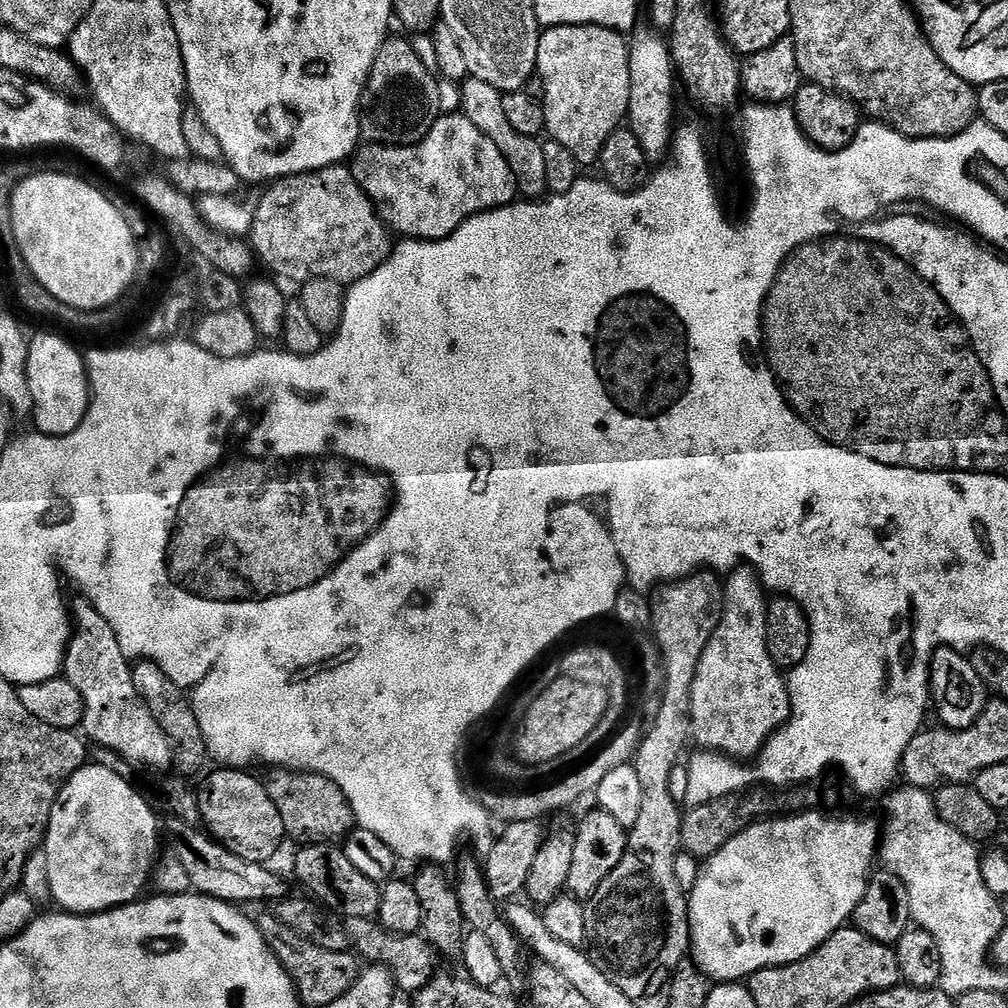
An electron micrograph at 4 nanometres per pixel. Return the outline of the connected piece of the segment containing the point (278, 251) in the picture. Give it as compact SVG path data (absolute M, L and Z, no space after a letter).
M333 166L331 168L323 168L317 172L307 172L301 176L287 176L285 180L275 181L269 188L272 189L261 198L260 205L255 205L254 208L253 224L250 231L250 247L258 257L259 263L261 260L273 272L269 272L273 277L279 278L281 281L298 280L297 282L305 282L310 279L332 279L343 286L351 286L356 281L366 278L374 270L378 270L378 266L385 264L389 256L391 256L394 247L393 233L388 225L385 224L384 219L376 213L376 207L372 205L372 199L364 193L362 186L358 186L351 167Z

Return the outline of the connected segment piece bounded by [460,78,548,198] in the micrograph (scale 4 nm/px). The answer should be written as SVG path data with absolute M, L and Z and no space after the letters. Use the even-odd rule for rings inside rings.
M468 78L464 84L464 89L460 92L460 104L462 115L470 118L498 150L502 150L502 158L510 166L510 170L516 175L516 190L524 198L540 198L548 192L548 183L546 182L546 154L544 153L544 144L535 136L523 136L510 126L506 119L506 113L502 111L502 94L490 82L482 82L475 78Z

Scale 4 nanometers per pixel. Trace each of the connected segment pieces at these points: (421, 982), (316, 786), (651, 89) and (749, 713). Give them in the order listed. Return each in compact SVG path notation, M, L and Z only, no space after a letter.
M347 918L343 921L342 927L348 935L349 945L354 949L355 955L361 961L368 960L364 962L369 965L387 968L393 984L401 993L418 993L437 975L438 953L423 935L392 935L372 918Z
M272 768L269 776L264 780L264 789L270 794L270 802L278 806L278 814L282 814L285 833L297 840L297 845L327 844L340 842L353 831L354 817L352 807L348 805L346 794L342 794L340 787L330 778L319 776L317 772L297 772L286 768Z
M637 27L631 33L628 49L630 54L630 106L628 107L627 123L638 138L638 142L642 142L642 150L652 162L663 161L669 155L674 135L674 123L672 124L672 80L674 84L672 53L668 51L665 37L660 36L663 35L651 27Z
M747 566L732 569L723 581L724 609L722 618L708 640L706 650L698 662L696 677L692 683L692 734L701 749L718 752L737 762L748 762L760 755L764 743L788 723L792 715L792 703L788 697L788 685L781 669L770 658L766 646L766 614L768 600L760 577Z

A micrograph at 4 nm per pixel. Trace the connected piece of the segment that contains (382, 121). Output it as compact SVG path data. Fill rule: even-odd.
M407 39L385 40L374 58L374 66L364 84L364 93L360 95L361 137L368 144L419 144L442 112L440 88L435 78L433 69L427 68L422 58L418 58Z

